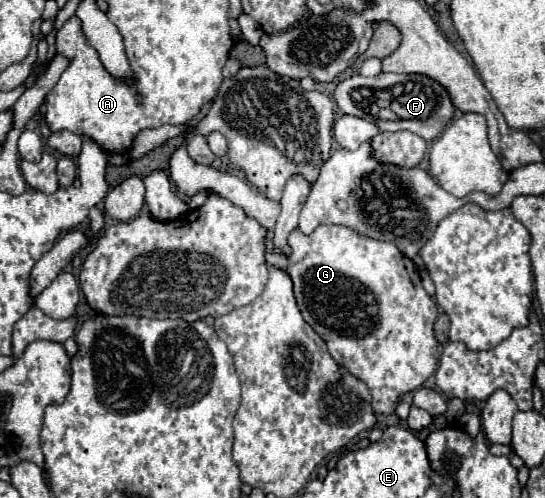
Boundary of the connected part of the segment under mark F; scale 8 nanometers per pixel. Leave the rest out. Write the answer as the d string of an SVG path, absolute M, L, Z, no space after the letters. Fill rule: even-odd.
M381 72L379 76L373 76L373 78L353 74L351 78L343 80L335 88L333 96L343 114L371 120L381 132L411 130L413 134L425 138L427 142L437 138L455 116L455 106L449 98L449 92L437 80L423 74ZM381 110L395 112L395 120L381 118Z

